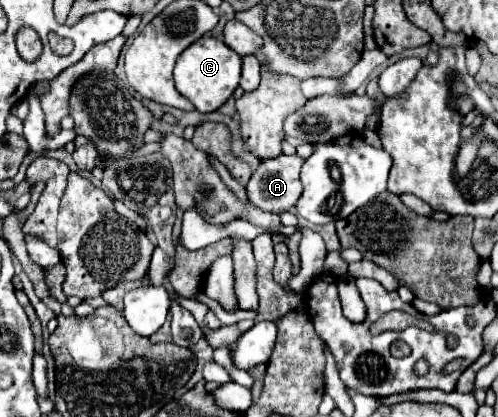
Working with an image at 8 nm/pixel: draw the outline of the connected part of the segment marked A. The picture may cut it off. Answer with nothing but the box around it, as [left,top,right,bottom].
[246,155,304,213]

